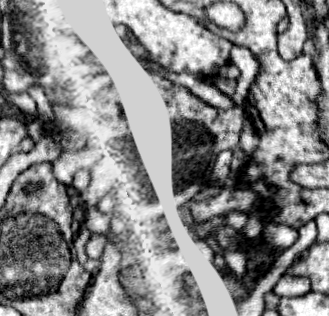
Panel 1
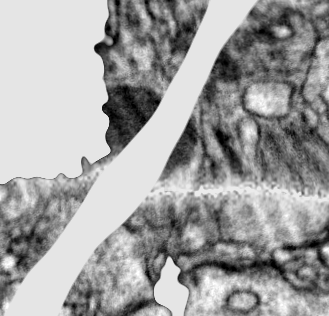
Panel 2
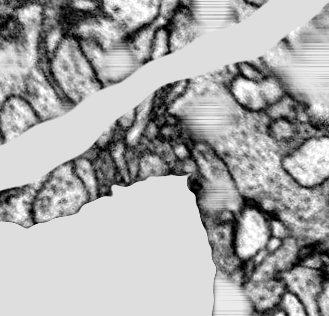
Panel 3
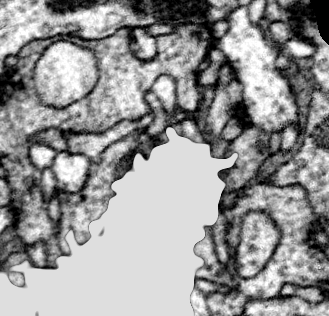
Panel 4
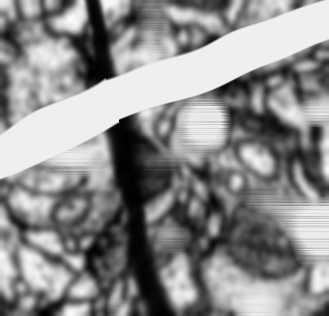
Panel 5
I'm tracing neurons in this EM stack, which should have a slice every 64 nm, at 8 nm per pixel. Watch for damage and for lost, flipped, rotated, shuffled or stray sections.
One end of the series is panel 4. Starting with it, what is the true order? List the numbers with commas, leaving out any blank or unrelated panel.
4, 3, 2, 5, 1

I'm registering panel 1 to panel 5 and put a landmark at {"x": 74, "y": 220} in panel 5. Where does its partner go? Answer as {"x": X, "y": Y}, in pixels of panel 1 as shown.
{"x": 300, "y": 212}

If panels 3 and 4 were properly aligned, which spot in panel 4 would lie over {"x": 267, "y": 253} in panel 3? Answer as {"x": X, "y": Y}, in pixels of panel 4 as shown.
{"x": 50, "y": 184}

